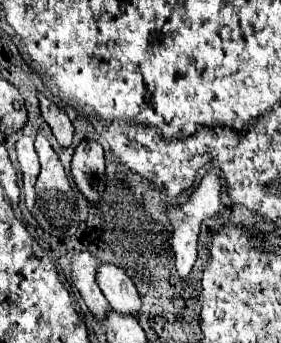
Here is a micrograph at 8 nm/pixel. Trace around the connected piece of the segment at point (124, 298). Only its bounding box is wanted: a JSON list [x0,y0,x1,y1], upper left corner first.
[97,264,141,316]

